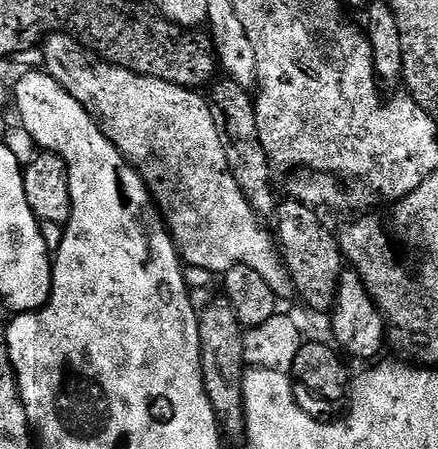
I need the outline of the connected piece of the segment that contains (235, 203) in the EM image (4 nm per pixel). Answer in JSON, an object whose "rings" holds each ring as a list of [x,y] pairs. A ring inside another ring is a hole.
{"rings":[[[52,33],[45,38],[43,48],[46,53],[44,72],[54,77],[88,111],[101,126],[107,139],[129,159],[129,164],[137,170],[143,183],[149,188],[153,202],[161,212],[185,265],[203,267],[215,275],[223,275],[236,265],[255,267],[255,271],[259,271],[259,275],[267,279],[271,291],[275,291],[279,299],[294,296],[293,276],[279,256],[274,234],[270,230],[268,233],[261,226],[262,218],[251,207],[235,175],[229,170],[212,108],[204,96],[200,97],[202,94],[198,90],[185,89],[163,79],[144,77],[112,65],[66,33]]]}

